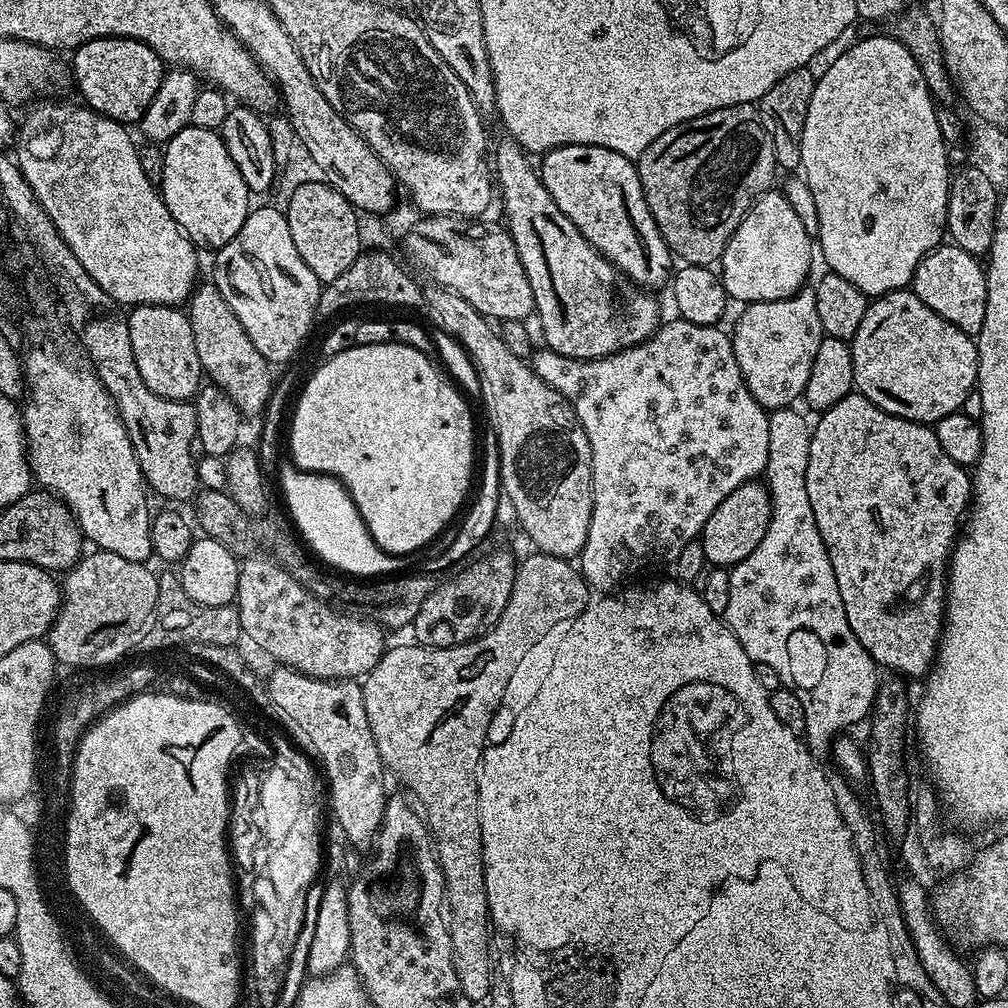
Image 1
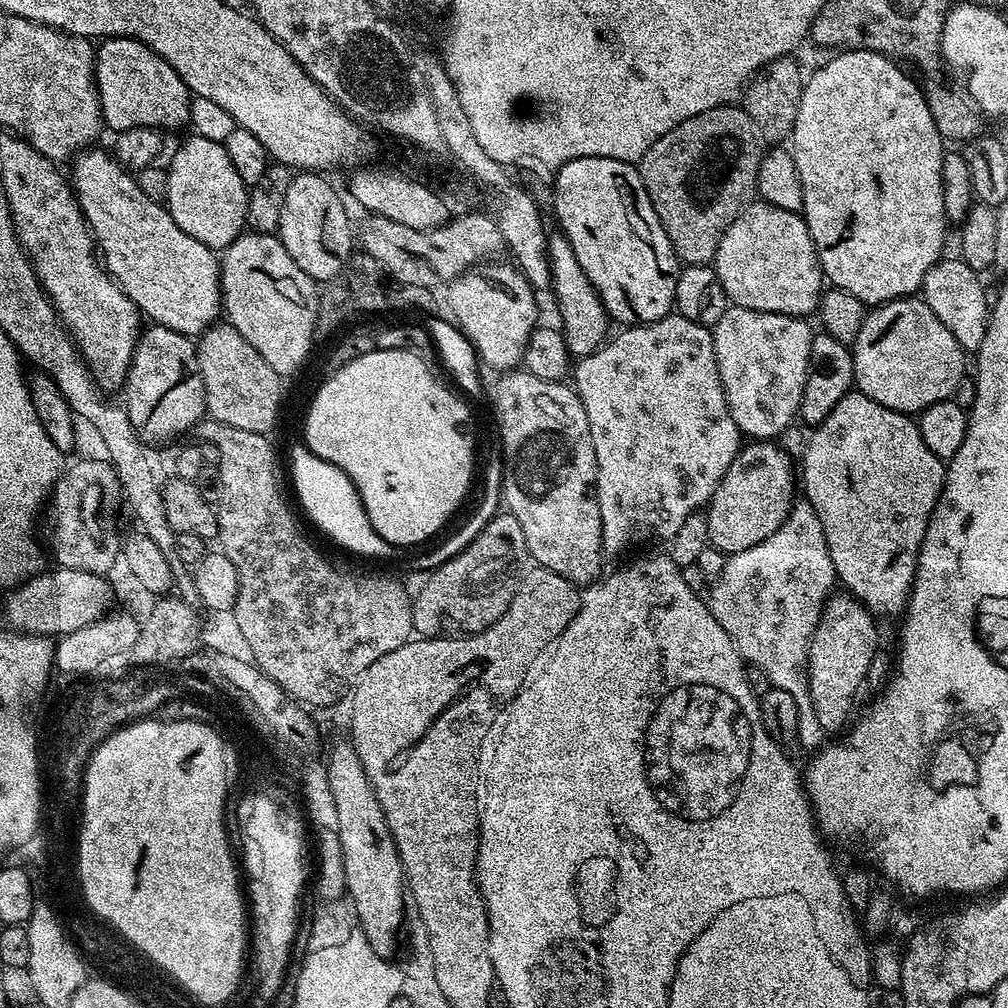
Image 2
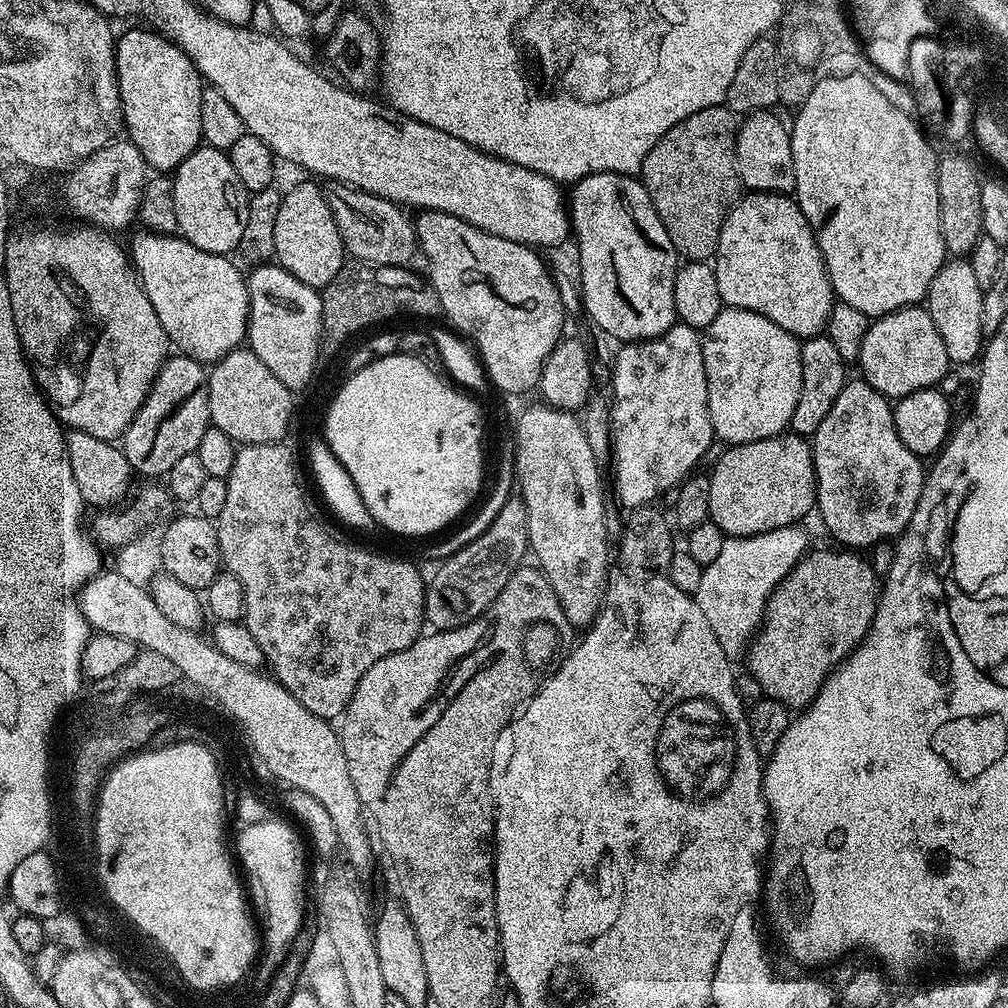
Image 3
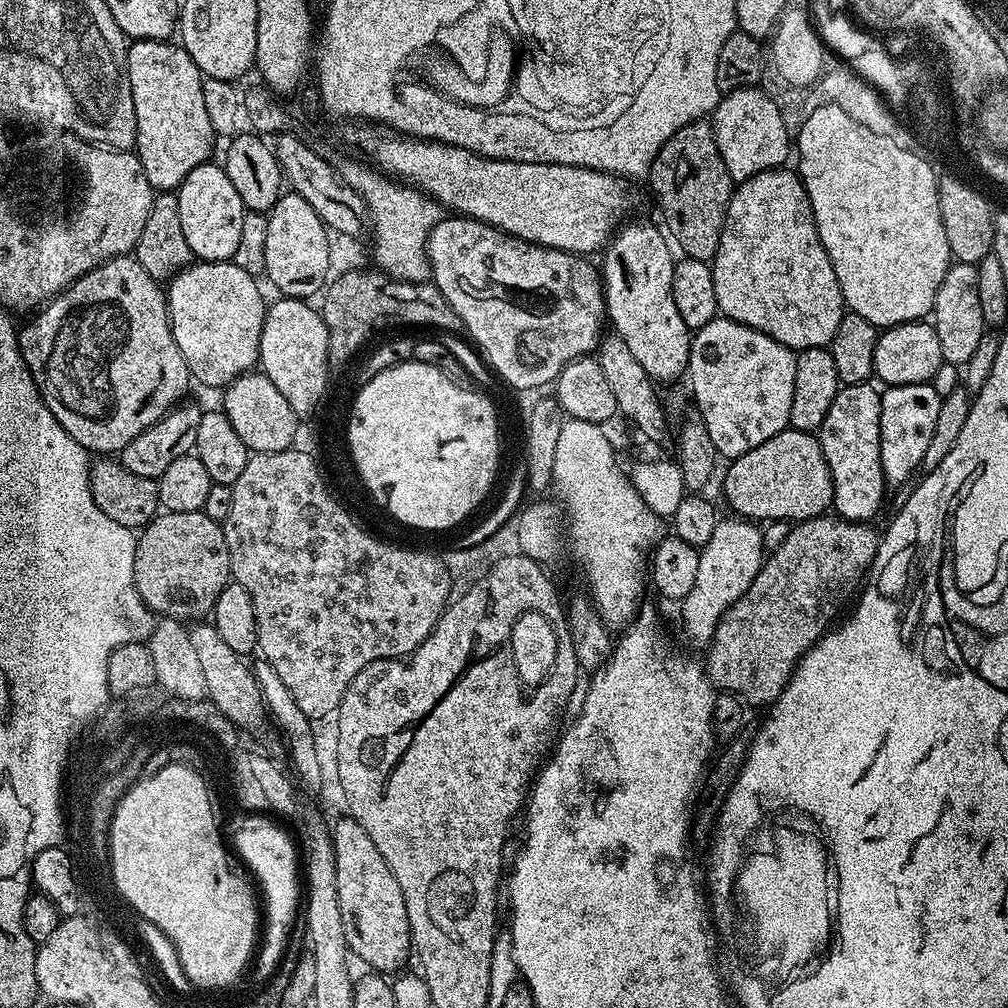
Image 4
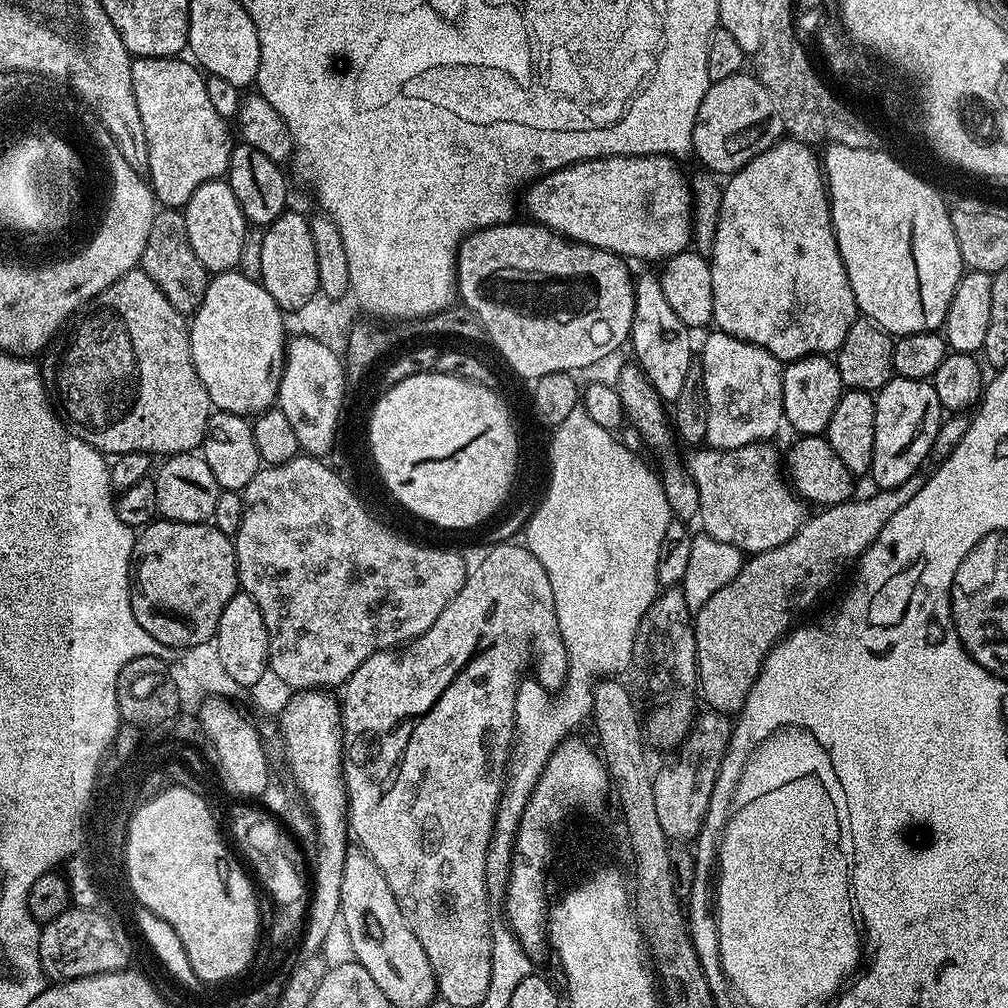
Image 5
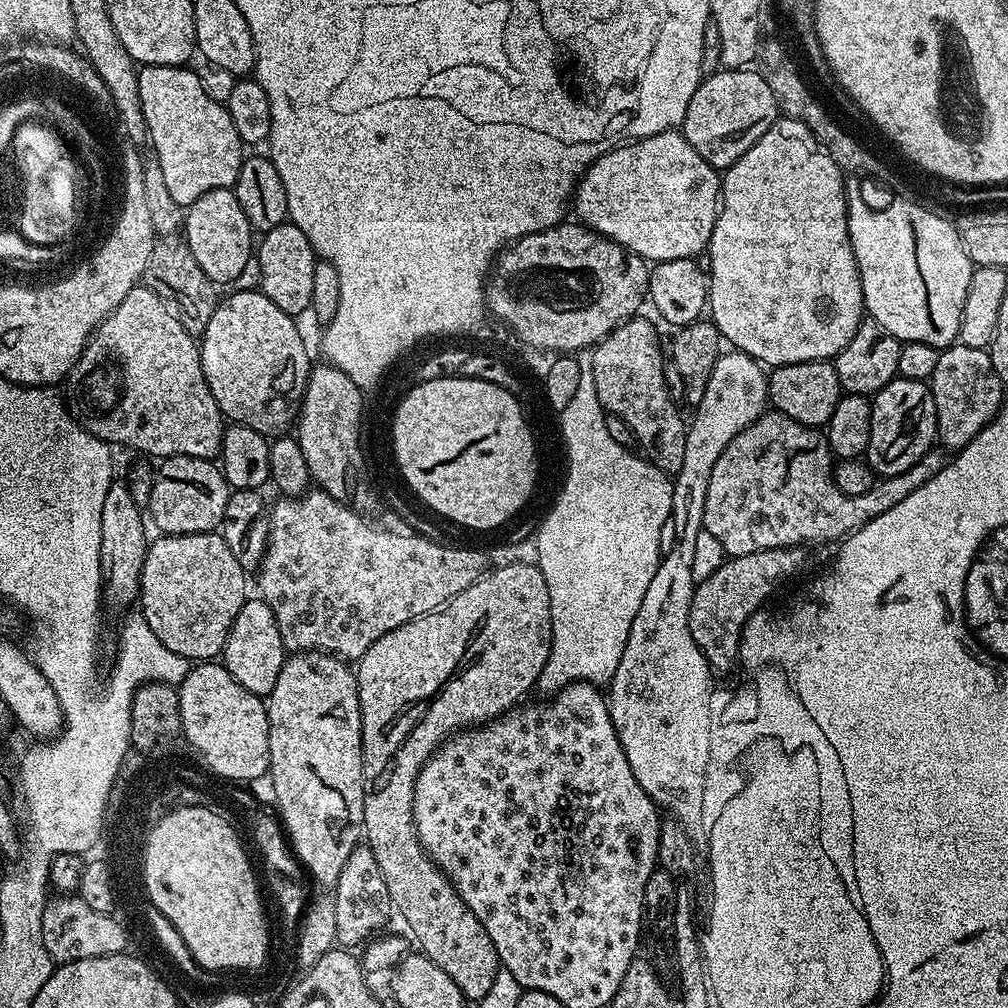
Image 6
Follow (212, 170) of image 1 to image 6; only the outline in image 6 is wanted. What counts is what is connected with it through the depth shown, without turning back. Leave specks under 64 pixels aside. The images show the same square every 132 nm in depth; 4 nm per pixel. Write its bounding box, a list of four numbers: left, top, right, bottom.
[182,188,254,286]

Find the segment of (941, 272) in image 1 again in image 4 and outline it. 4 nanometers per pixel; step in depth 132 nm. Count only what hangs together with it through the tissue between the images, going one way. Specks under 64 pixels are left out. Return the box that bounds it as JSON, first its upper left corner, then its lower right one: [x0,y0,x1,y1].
[930,262,986,366]

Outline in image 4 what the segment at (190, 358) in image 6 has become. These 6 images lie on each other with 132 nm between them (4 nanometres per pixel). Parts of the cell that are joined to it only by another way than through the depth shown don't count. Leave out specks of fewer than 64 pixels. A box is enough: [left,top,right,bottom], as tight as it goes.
[18,255,190,454]

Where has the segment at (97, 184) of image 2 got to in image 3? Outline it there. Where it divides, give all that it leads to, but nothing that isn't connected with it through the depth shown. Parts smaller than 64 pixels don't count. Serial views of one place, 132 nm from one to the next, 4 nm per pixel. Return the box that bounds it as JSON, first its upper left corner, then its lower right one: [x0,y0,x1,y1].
[130,230,248,366]

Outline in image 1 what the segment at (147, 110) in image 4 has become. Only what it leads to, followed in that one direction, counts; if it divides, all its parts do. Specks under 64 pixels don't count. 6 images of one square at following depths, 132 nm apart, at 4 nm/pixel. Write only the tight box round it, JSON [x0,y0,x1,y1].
[72,36,166,126]

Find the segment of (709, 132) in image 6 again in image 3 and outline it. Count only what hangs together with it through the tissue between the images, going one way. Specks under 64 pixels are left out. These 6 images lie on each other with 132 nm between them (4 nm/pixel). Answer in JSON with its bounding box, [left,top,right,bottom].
[736,110,796,194]

